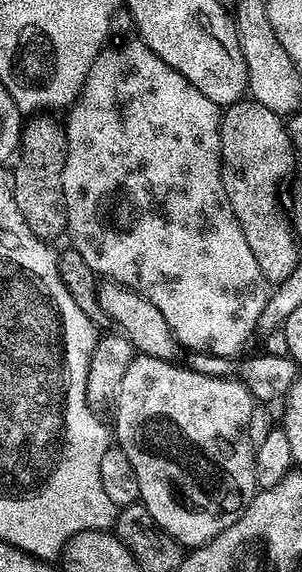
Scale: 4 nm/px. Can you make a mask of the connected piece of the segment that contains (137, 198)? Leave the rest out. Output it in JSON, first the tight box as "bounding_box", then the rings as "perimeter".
{"bounding_box":[62,44,268,357],"perimeter":[[[122,44],[119,48],[107,46],[99,52],[86,75],[81,94],[74,101],[65,117],[66,126],[66,165],[62,175],[62,189],[66,203],[66,232],[70,236],[69,243],[84,257],[84,262],[92,266],[99,277],[114,281],[122,287],[142,295],[152,302],[164,314],[164,319],[172,330],[172,334],[183,349],[190,352],[207,352],[210,356],[237,357],[247,351],[246,343],[259,331],[258,319],[264,310],[264,302],[268,295],[268,285],[264,274],[260,274],[260,265],[252,255],[248,241],[244,239],[244,230],[240,230],[240,222],[236,222],[236,214],[232,210],[232,202],[228,202],[228,194],[222,181],[222,147],[220,146],[219,128],[222,126],[222,112],[212,98],[204,98],[184,74],[172,70],[168,62],[164,62],[146,44]]]}

